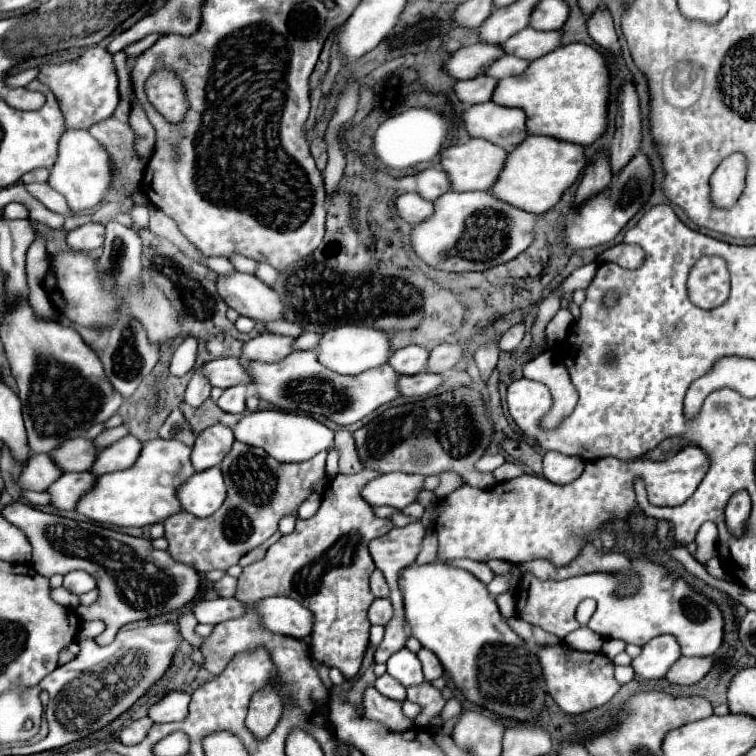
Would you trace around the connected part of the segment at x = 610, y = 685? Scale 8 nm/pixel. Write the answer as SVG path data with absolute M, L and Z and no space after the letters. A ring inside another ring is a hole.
M559 643L553 647L539 649L539 661L545 669L549 695L565 713L585 713L589 709L601 707L621 687L613 677L613 661L603 653L583 653Z

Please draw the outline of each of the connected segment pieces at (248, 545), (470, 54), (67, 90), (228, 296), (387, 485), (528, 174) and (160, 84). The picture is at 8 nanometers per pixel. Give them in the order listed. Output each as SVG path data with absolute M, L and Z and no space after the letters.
M235 441L221 463L221 473L227 485L225 503L217 513L205 519L183 511L167 517L163 521L165 539L169 541L167 551L199 573L213 569L227 571L231 565L237 565L245 553L267 541L277 531L277 523L283 515L297 511L299 503L311 493L311 485L325 477L325 457L327 453L319 453L305 463L281 463L263 449Z
M475 43L463 49L457 49L443 61L443 71L453 79L473 79L485 71L497 57L501 57L499 45Z
M89 47L83 55L73 61L55 65L43 65L37 79L47 85L59 103L65 117L65 129L89 129L91 125L107 119L119 105L119 77L113 65L113 55L103 47Z
M239 271L231 275L219 275L217 291L223 303L235 309L239 315L257 321L273 321L283 313L283 305L277 293L255 275Z
M405 473L379 475L361 489L361 497L373 507L389 505L395 509L403 509L417 499L419 491L423 489L423 479L425 477Z
M529 135L521 145L517 145L507 157L501 167L501 173L489 193L517 209L525 209L527 213L541 215L551 209L563 195L567 187L573 185L579 171L585 167L583 147L565 143L553 137L539 137Z
M171 71L153 73L147 81L147 97L151 105L171 123L177 123L185 115L187 101L183 95L183 85Z

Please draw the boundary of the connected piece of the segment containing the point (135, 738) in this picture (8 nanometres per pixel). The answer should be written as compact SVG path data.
M143 717L139 721L133 721L129 727L125 727L121 733L119 733L119 739L123 745L133 745L133 743L141 743L149 729L153 727L153 721L149 717Z

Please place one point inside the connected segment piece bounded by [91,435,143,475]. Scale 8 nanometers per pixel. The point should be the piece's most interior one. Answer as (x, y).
(120, 455)

